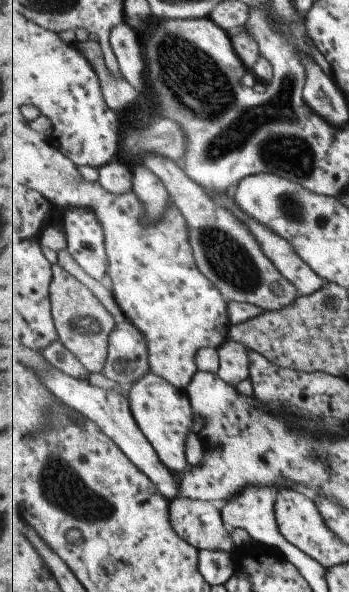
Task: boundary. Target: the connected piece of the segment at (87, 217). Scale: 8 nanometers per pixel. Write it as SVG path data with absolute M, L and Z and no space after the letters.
M88 206L67 208L64 214L68 236L68 253L96 281L106 276L109 268L105 229L99 217Z

